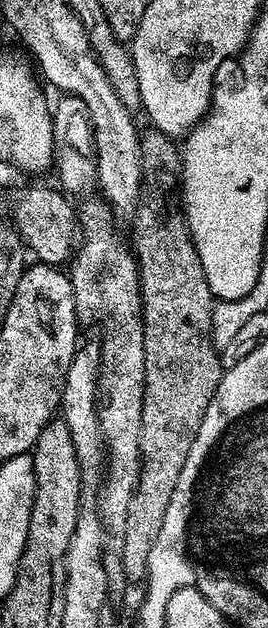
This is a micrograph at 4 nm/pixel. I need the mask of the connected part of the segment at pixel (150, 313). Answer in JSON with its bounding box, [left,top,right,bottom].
[121,127,225,583]

